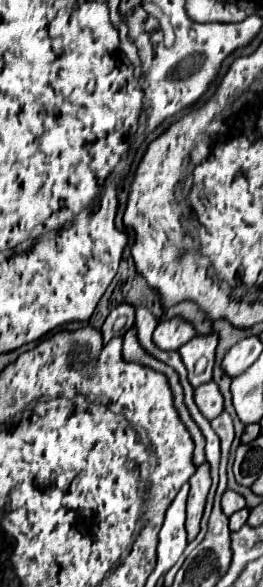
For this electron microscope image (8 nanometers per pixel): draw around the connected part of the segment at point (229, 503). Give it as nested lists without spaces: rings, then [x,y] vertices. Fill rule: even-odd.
[[[230,489],[224,493],[224,497],[222,497],[222,511],[224,511],[228,517],[230,517],[232,513],[244,509],[244,507],[246,507],[246,501],[244,501],[244,497],[242,497],[240,493],[230,491]]]

